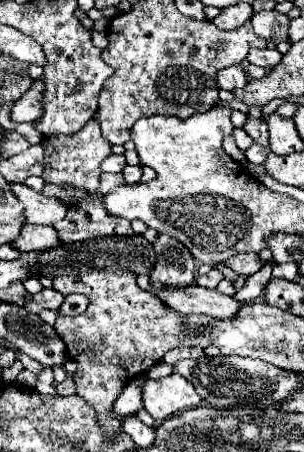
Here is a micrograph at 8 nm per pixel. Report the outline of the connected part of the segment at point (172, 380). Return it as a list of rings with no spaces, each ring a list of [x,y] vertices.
[[[172,374],[162,380],[146,378],[142,396],[144,396],[144,408],[158,424],[172,414],[180,410],[196,408],[202,402],[194,386],[180,374]]]

